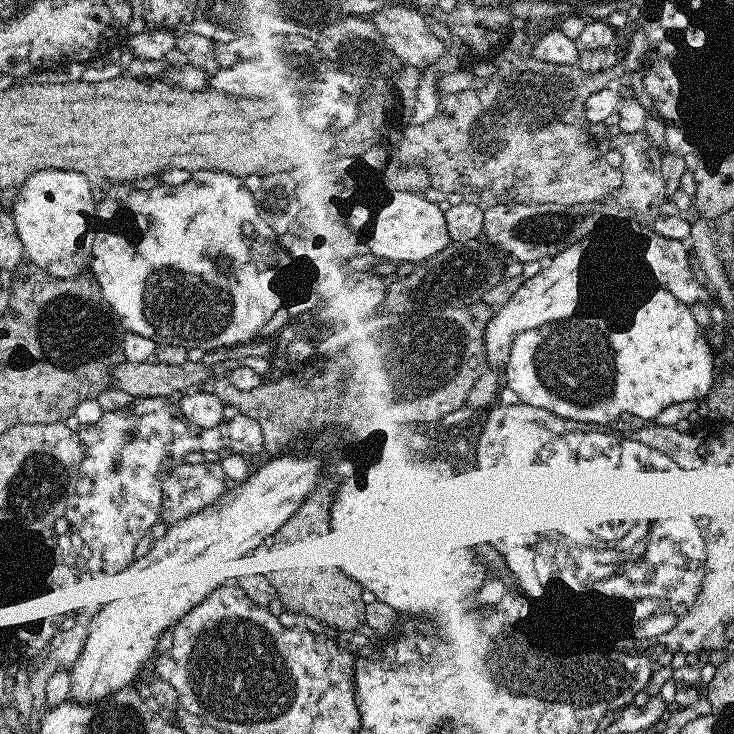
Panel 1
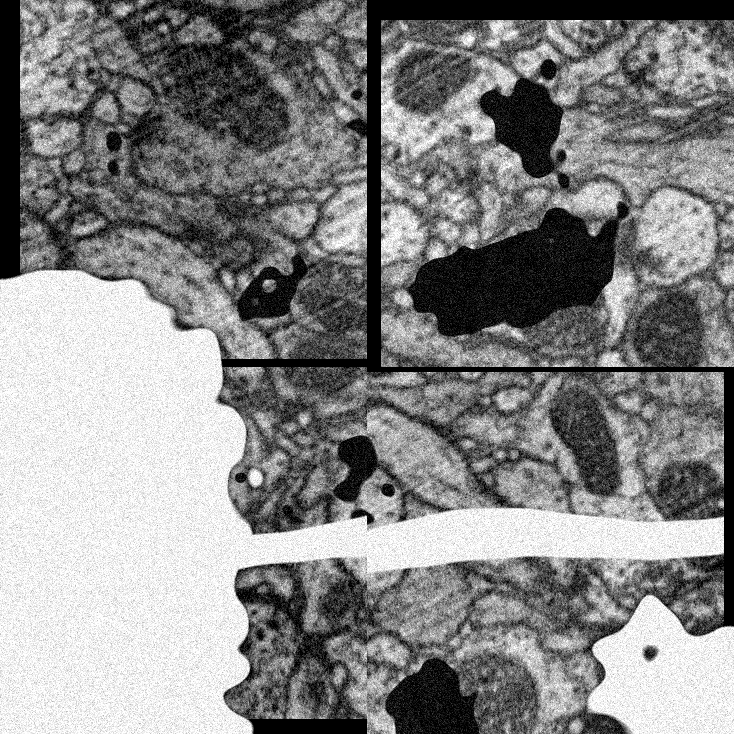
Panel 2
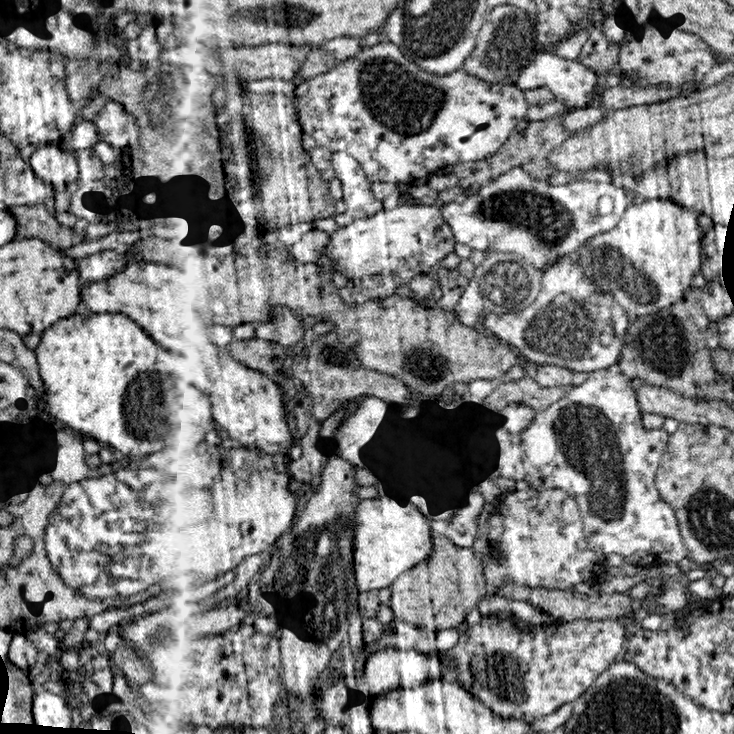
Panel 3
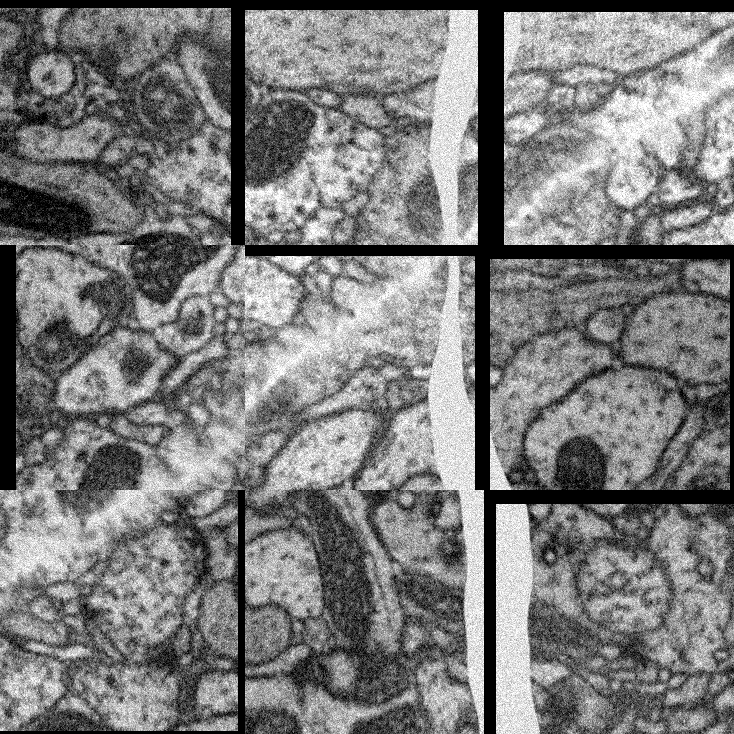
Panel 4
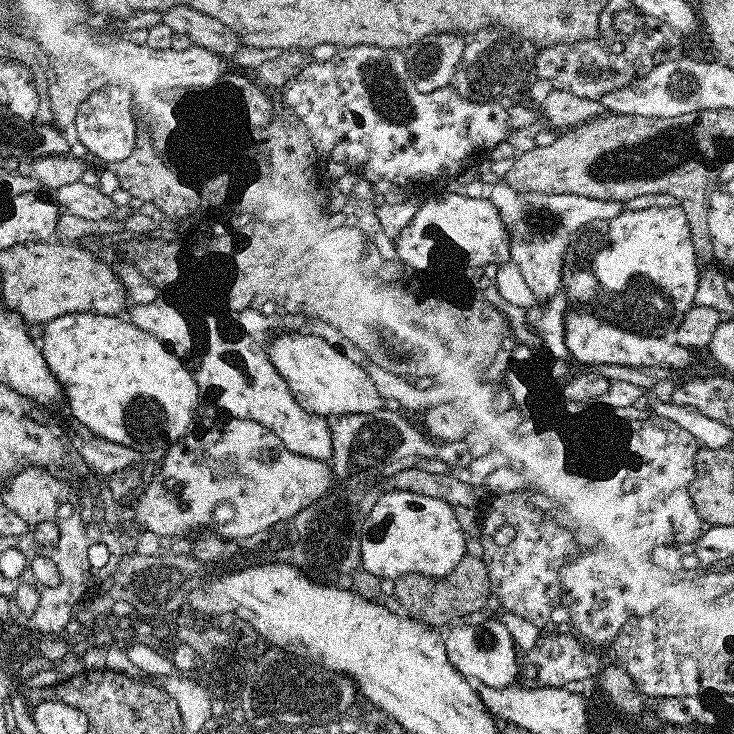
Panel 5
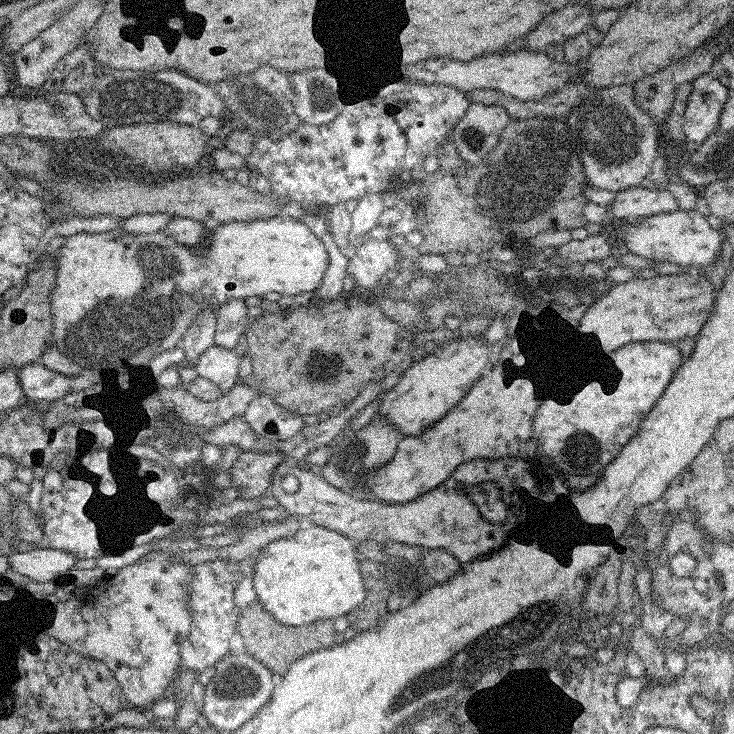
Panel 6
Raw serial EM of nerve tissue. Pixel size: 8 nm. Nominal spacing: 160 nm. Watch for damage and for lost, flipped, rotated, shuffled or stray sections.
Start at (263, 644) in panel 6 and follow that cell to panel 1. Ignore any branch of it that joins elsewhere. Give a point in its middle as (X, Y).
(309, 583)

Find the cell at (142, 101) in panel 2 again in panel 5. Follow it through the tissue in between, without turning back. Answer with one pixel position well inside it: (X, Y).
(103, 123)

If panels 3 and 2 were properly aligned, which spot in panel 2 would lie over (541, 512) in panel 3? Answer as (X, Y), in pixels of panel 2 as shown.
(527, 486)

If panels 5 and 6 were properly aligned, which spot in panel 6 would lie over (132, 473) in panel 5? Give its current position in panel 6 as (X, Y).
(598, 502)

